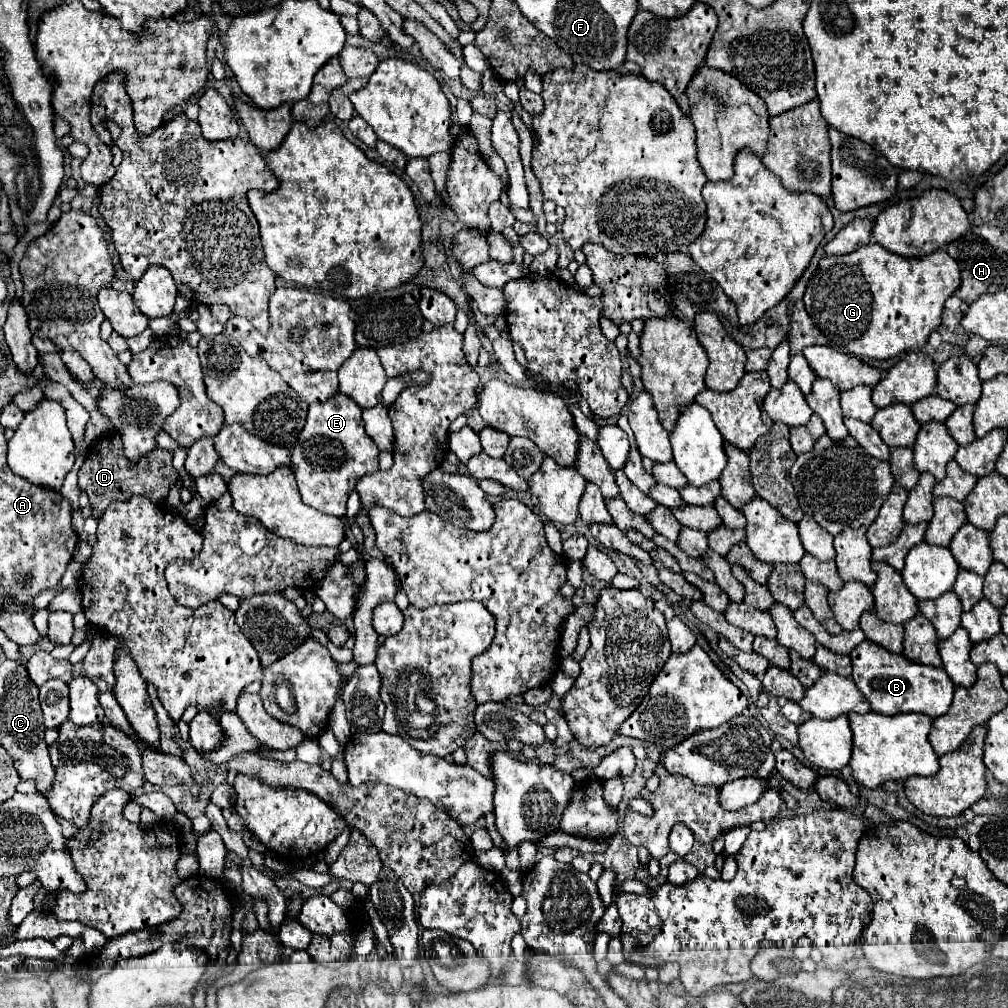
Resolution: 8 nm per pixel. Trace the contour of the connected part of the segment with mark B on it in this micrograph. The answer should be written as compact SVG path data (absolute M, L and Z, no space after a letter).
M863 640L849 656L853 660L851 678L861 690L861 694L869 700L871 710L889 716L901 712L921 712L931 718L937 718L941 714L947 714L953 702L955 684L943 668L913 662L903 654L889 652L869 640Z

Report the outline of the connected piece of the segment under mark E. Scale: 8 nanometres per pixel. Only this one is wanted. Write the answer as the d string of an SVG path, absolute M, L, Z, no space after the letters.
M335 394L323 404L311 404L307 424L299 434L291 456L303 502L325 514L341 518L345 514L349 492L355 488L357 480L379 470L377 456L379 448L365 432L361 406L357 406L351 398Z

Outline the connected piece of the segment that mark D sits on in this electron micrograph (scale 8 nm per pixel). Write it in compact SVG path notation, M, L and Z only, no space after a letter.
M109 432L101 438L97 438L87 452L87 460L79 470L79 488L87 492L91 506L93 506L93 518L99 518L105 508L111 502L117 500L127 500L133 494L143 494L147 496L151 502L159 504L169 488L175 484L175 480L179 478L179 474L175 472L171 460L173 454L169 450L153 450L153 454L147 454L145 458L141 458L141 462L137 462L137 466L129 466L129 462L125 462L125 448L121 446L121 438L117 438L117 434Z

